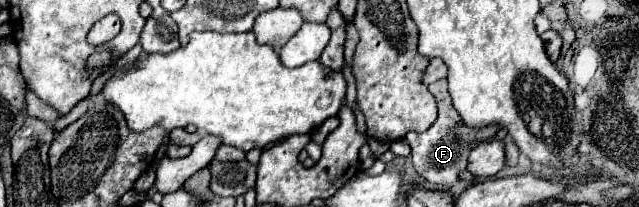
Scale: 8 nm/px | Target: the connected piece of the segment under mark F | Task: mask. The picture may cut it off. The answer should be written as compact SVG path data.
M438 80L436 84L430 84L428 90L438 100L438 120L426 132L408 132L406 140L408 140L410 148L412 148L412 160L414 160L416 172L422 178L426 178L430 184L434 184L438 188L448 188L448 186L456 184L458 174L462 170L466 170L466 160L468 160L468 154L470 154L468 146L472 142L480 142L484 138L494 136L496 126L482 128L482 130L474 130L474 128L466 126L464 120L460 118L460 114L452 106L446 80Z

